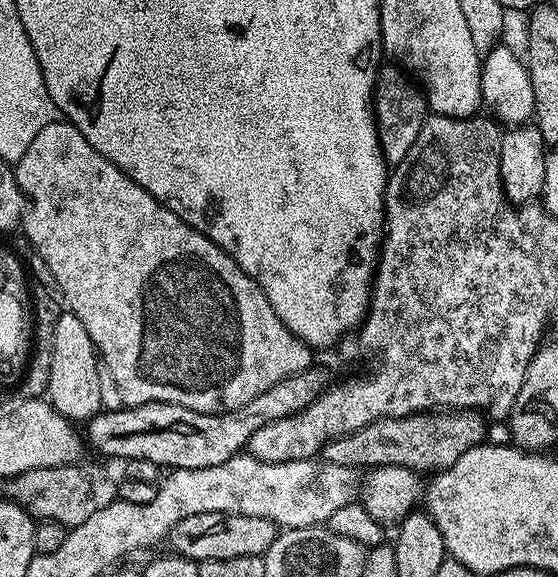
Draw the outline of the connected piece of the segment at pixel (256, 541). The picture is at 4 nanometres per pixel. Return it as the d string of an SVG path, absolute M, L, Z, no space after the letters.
M196 513L172 528L168 543L174 546L171 547L173 554L199 561L220 557L252 557L265 555L279 534L280 528L264 517L244 517L236 513Z

